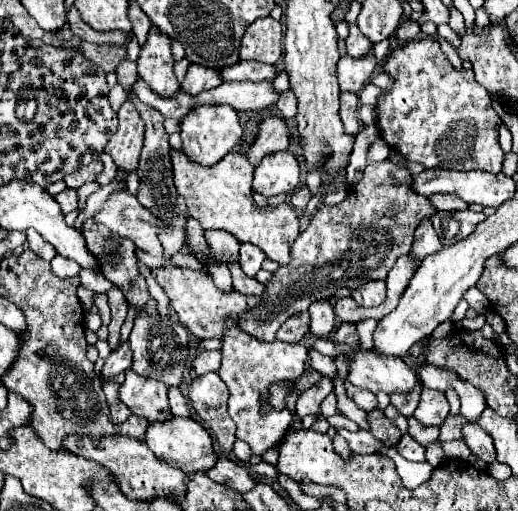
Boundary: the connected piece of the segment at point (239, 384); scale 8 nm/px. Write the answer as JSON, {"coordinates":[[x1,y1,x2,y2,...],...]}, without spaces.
{"coordinates":[[232,327,232,329,226,329,222,335,220,353,222,353,222,367,218,375,230,391,228,413,236,423,236,437,250,445,252,455,262,455,264,451,280,445,292,417,290,417,290,409,286,411,270,409,266,415,262,415,260,401,268,403,268,387,272,383,278,383,284,379,298,379,304,373,308,349,302,343,290,345,282,341,274,341,266,345,264,341,258,341,248,333,242,333,238,327]]}

